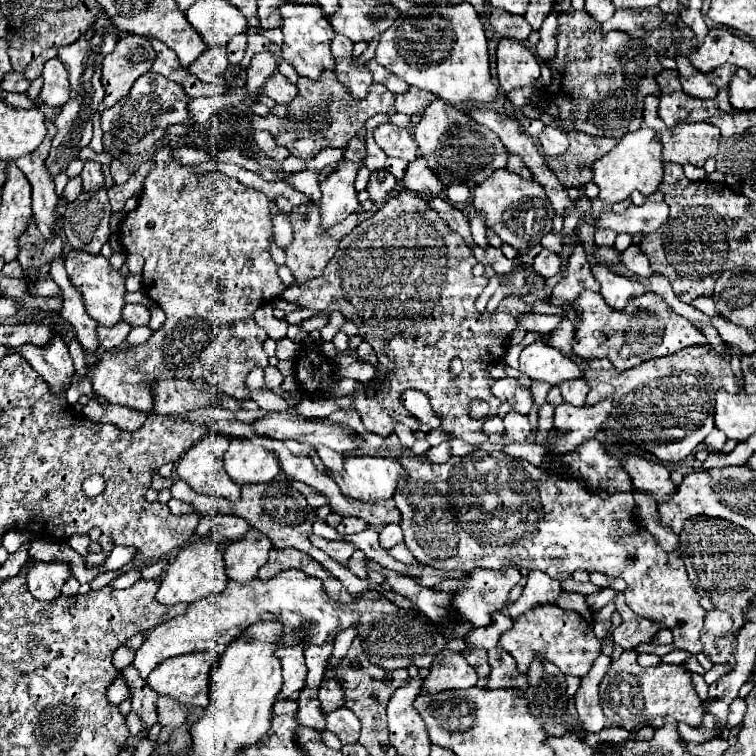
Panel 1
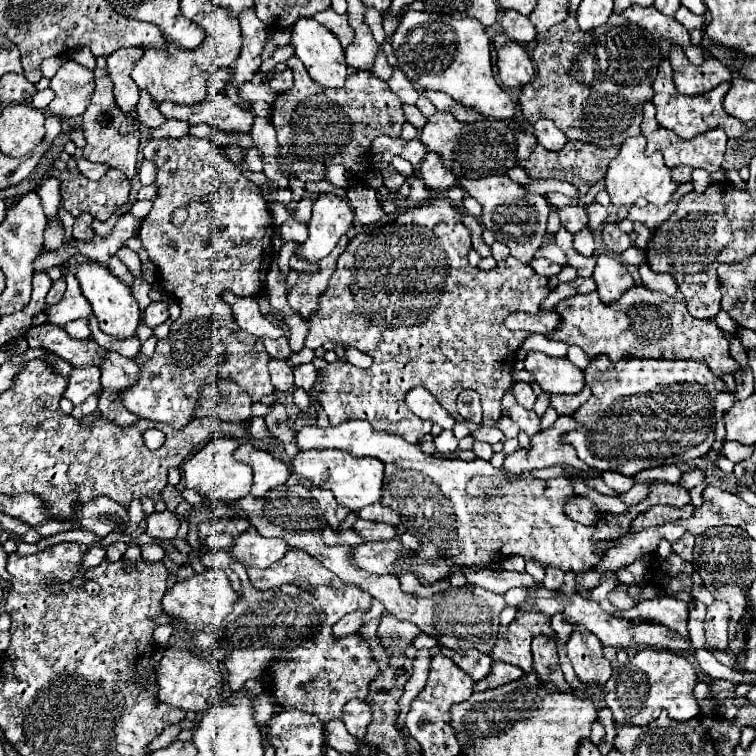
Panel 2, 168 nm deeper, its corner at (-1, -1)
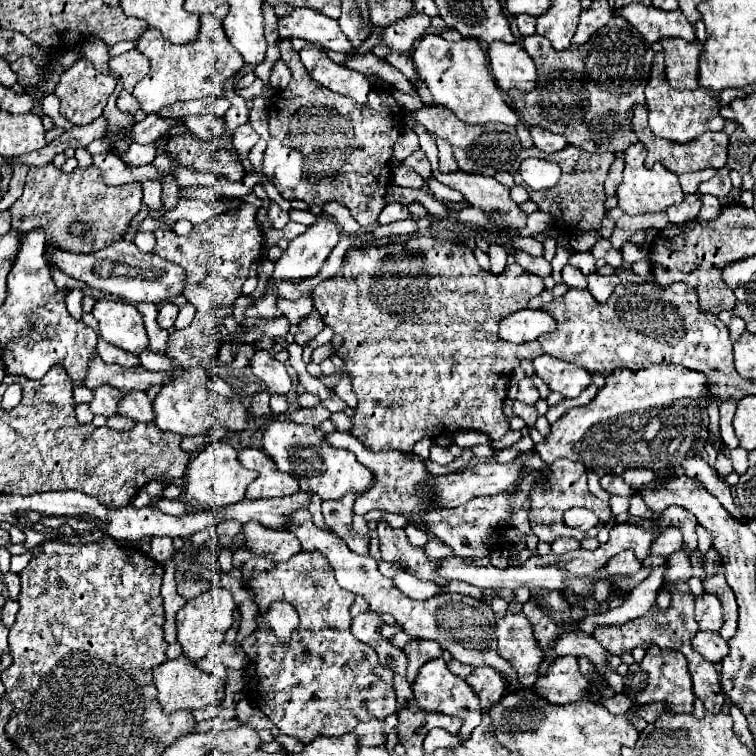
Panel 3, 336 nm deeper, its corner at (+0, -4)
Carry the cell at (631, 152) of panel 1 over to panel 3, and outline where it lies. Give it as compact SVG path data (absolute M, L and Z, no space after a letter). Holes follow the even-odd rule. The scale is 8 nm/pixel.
M631 144L625 152L625 172L623 172L623 182L617 188L617 198L619 198L619 208L625 210L627 214L645 214L645 212L663 212L673 204L679 204L685 194L679 186L679 180L673 172L667 172L659 162L649 170L645 168L645 156L647 150L643 144Z

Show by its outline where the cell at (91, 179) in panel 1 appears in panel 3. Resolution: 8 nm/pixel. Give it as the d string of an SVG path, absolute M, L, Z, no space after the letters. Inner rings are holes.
M45 164L29 168L23 196L9 210L13 214L15 230L29 232L41 228L47 236L47 242L55 244L59 250L75 254L91 254L123 240L131 220L141 210L143 204L141 198L143 198L141 184L109 186L105 184L101 170L95 166L75 168L71 174L67 174L55 168L53 164ZM75 222L87 224L83 236L69 234L69 226Z

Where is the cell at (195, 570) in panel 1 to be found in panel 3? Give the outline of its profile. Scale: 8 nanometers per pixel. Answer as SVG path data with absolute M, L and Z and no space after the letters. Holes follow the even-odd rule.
M213 588L197 596L195 600L189 600L179 612L177 612L177 642L183 648L183 654L187 660L197 664L207 656L207 650L211 646L219 646L225 642L225 632L233 626L233 596L225 588Z

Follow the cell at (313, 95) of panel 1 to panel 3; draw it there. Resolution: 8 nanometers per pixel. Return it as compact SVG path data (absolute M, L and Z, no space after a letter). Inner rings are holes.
M281 40L279 48L281 60L291 68L293 78L285 90L269 98L271 138L259 172L269 178L285 200L305 200L309 206L339 202L351 210L353 218L365 230L371 230L387 206L385 194L391 184L389 162L393 144L401 136L401 122L397 122L401 120L401 112L395 98L373 88L371 104L347 110L347 104L355 104L355 100L319 88L305 70L299 70L303 64L289 40Z

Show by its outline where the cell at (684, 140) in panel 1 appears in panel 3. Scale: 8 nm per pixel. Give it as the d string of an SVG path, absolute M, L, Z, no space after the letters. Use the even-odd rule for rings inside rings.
M633 106L633 130L635 130L639 142L647 148L649 158L655 160L655 162L659 162L659 164L663 164L673 174L685 174L685 172L705 170L705 168L723 168L725 162L727 162L727 134L713 132L713 134L705 134L703 138L691 140L687 144L679 144L679 142L657 138L649 130L649 124L647 124L647 108L645 106Z

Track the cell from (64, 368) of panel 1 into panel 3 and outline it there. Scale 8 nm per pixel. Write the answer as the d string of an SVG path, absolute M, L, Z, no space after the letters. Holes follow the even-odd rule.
M99 388L93 394L95 394L95 398L91 402L91 412L101 414L105 418L119 414L117 406L123 400L123 392L121 390L117 390L117 388Z

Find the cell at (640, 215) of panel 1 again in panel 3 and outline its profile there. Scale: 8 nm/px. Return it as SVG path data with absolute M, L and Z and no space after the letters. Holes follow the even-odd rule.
M685 194L685 200L681 204L671 206L665 214L669 216L669 220L673 224L683 224L683 222L689 222L689 220L695 220L699 210L701 210L699 194Z

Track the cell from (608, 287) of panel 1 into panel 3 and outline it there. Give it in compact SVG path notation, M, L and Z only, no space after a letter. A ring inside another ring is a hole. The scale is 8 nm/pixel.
M589 274L587 276L587 288L589 292L593 294L595 300L599 302L605 302L613 288L619 284L619 276L617 274L611 274L611 276L603 276L603 274Z

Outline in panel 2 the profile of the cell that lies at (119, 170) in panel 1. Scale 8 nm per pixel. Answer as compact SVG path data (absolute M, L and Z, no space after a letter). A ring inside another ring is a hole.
M102 69L94 71L94 85L96 85L96 89L92 93L92 101L86 109L86 113L82 115L84 117L82 129L84 129L84 137L86 137L84 157L88 161L96 161L96 163L104 163L112 169L120 169L128 179L132 179L136 173L136 155L138 155L140 133L138 133L134 121L116 107L114 95L112 95L112 81L106 71L102 71Z

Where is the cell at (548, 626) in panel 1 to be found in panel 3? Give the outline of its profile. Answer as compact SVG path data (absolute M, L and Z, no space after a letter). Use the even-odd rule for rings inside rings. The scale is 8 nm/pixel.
M505 614L495 618L497 634L497 654L511 662L517 670L521 686L531 688L537 680L537 668L543 662L543 650L533 636L533 626L527 616Z

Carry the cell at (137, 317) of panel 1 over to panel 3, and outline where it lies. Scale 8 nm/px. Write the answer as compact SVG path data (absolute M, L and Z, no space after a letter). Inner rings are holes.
M171 302L163 304L163 306L159 308L159 316L157 316L159 326L161 326L161 328L165 328L165 330L169 330L169 328L175 324L177 314L179 314L179 308L177 308L175 304L171 304Z

